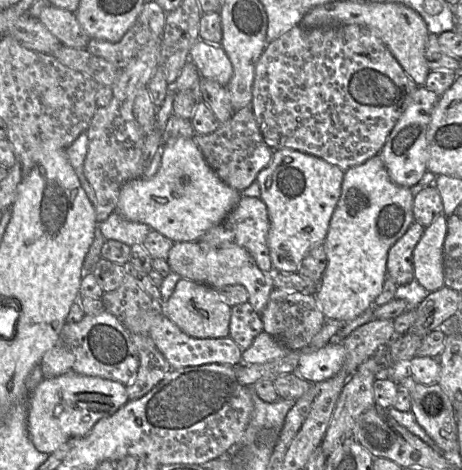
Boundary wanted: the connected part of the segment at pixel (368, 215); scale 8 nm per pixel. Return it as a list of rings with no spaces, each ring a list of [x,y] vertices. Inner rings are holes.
[[[380,153],[345,171],[341,195],[324,241],[328,264],[316,292],[321,311],[327,319],[349,322],[374,306],[388,277],[388,251],[414,222],[413,204],[413,189],[399,186],[391,180]]]

